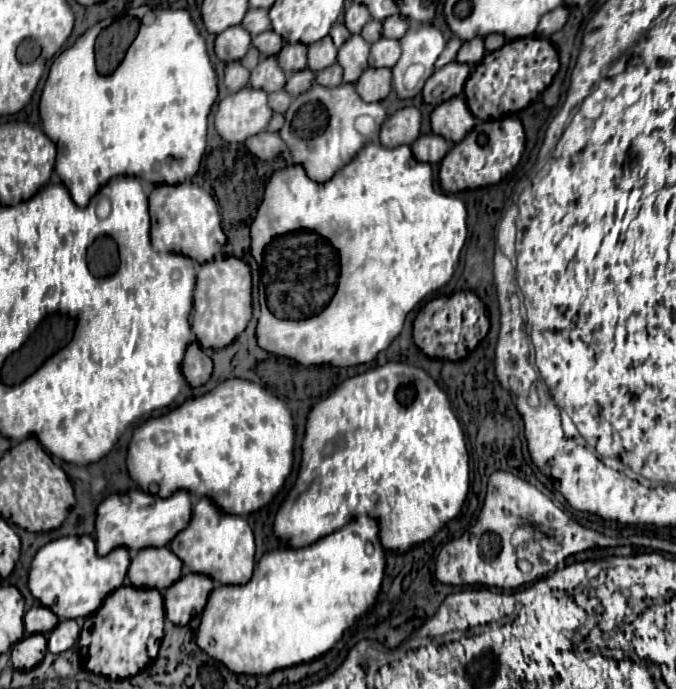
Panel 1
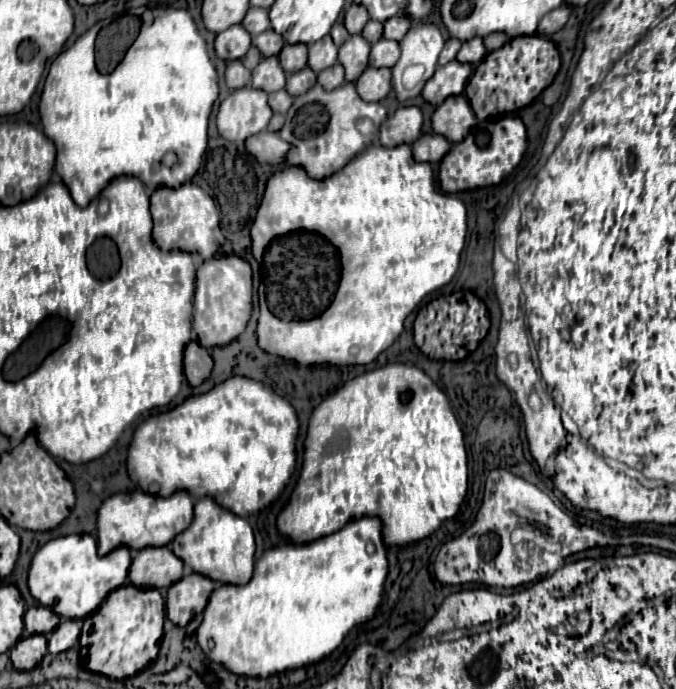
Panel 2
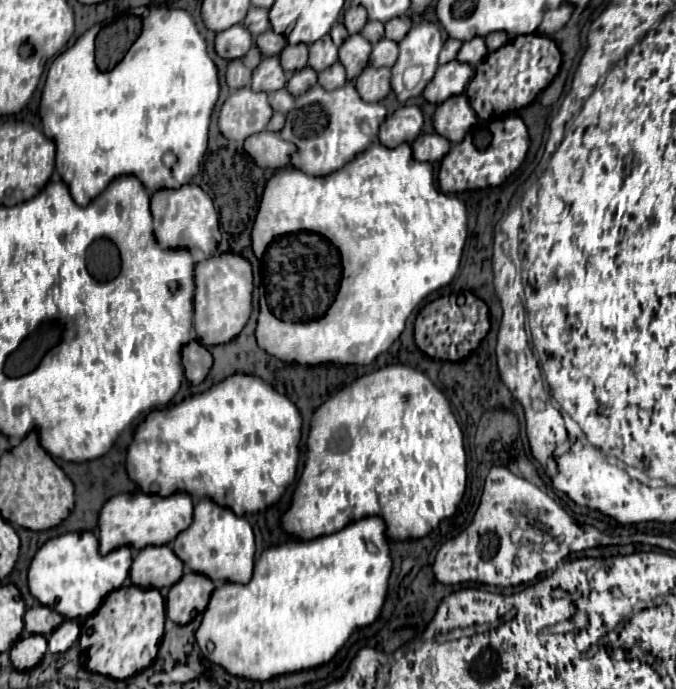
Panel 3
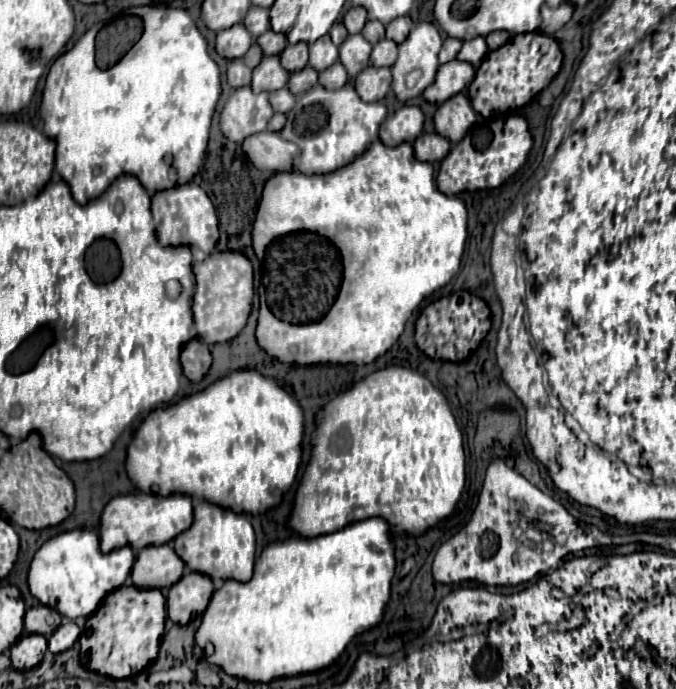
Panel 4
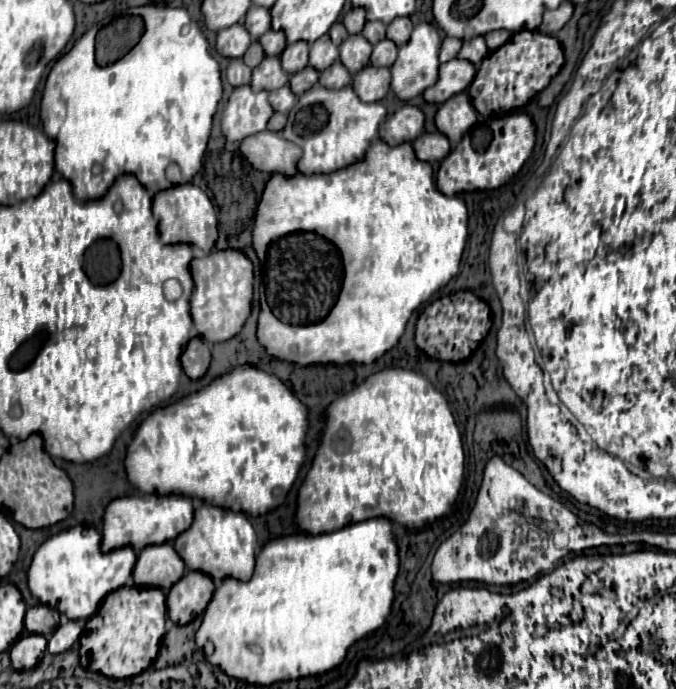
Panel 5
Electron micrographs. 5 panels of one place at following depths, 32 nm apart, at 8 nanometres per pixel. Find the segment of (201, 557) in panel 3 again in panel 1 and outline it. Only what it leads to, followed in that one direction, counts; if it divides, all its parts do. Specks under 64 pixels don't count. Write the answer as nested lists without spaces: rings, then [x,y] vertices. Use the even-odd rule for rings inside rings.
[[[200,498],[194,504],[190,524],[186,526],[184,532],[178,532],[178,536],[174,536],[174,540],[168,546],[190,568],[190,572],[206,574],[220,584],[246,584],[252,576],[252,568],[254,568],[254,534],[252,534],[252,528],[240,516],[218,512],[218,508],[214,508],[212,500]]]

